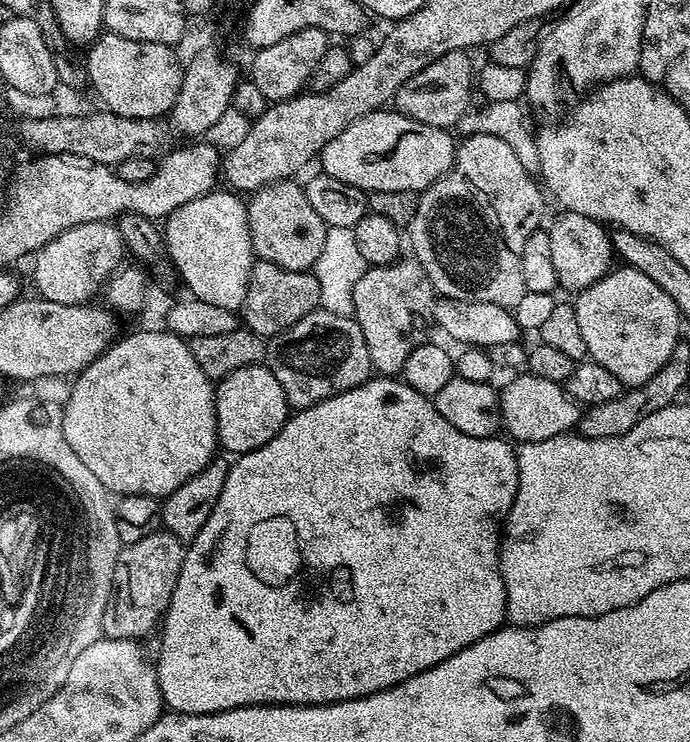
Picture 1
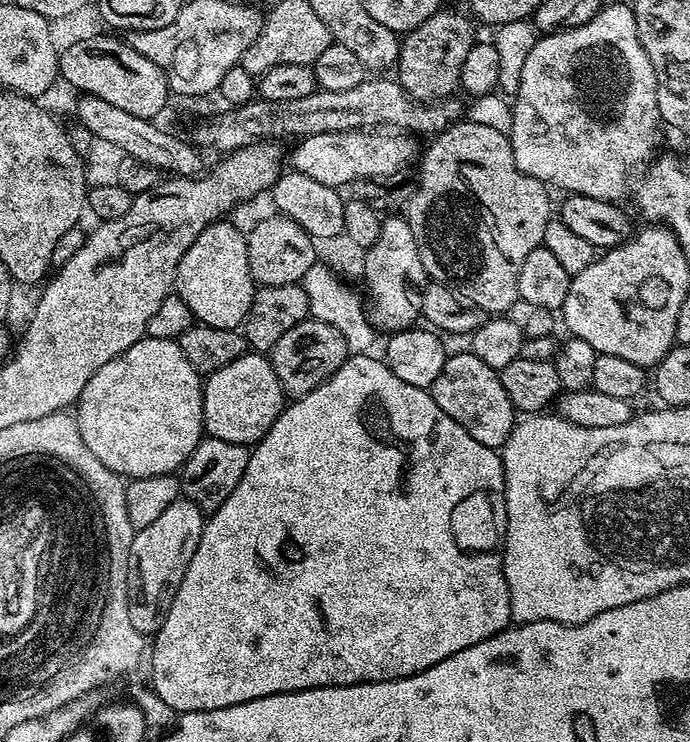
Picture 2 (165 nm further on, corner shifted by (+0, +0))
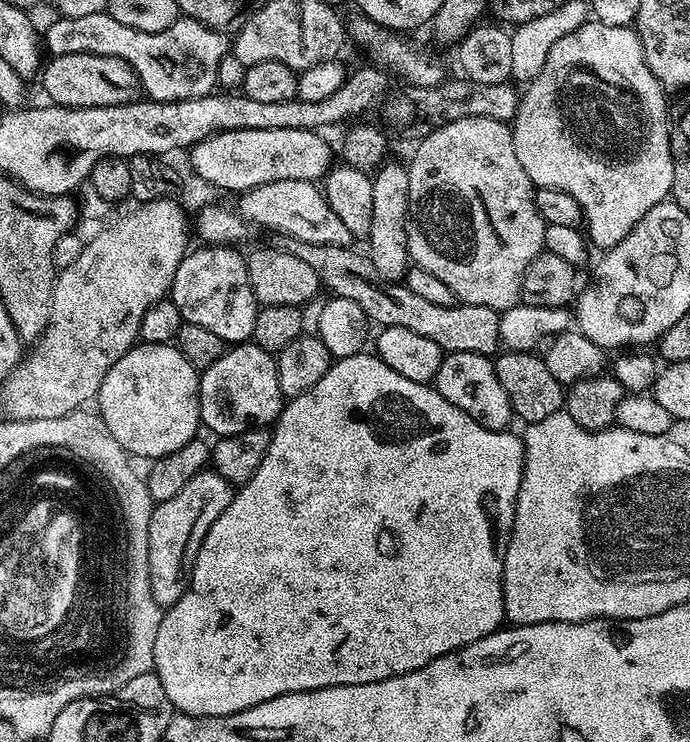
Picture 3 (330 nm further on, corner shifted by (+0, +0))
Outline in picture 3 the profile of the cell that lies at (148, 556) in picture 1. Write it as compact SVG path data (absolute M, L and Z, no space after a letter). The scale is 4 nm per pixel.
M214 470L194 474L174 498L156 504L150 514L149 580L154 602L165 610L173 608L192 581L192 567L198 558L198 550L212 524L219 521L222 510L228 509L234 495L234 486Z

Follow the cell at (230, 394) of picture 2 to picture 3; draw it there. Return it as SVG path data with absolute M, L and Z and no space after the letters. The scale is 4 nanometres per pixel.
M251 342L229 347L214 366L200 372L200 423L217 437L275 425L286 397L278 386L276 356Z

